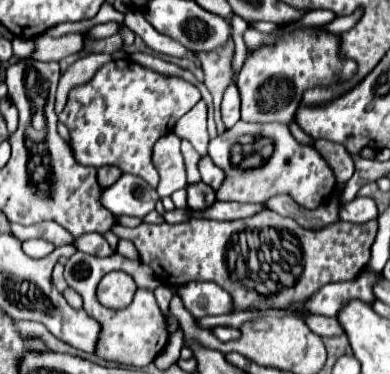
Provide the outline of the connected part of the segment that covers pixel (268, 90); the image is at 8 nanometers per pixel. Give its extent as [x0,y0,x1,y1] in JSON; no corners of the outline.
[237,26,357,122]

